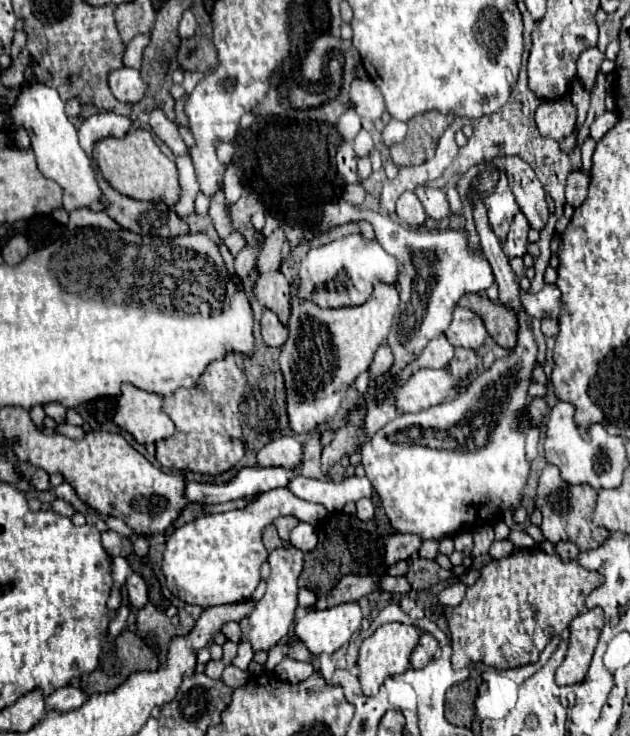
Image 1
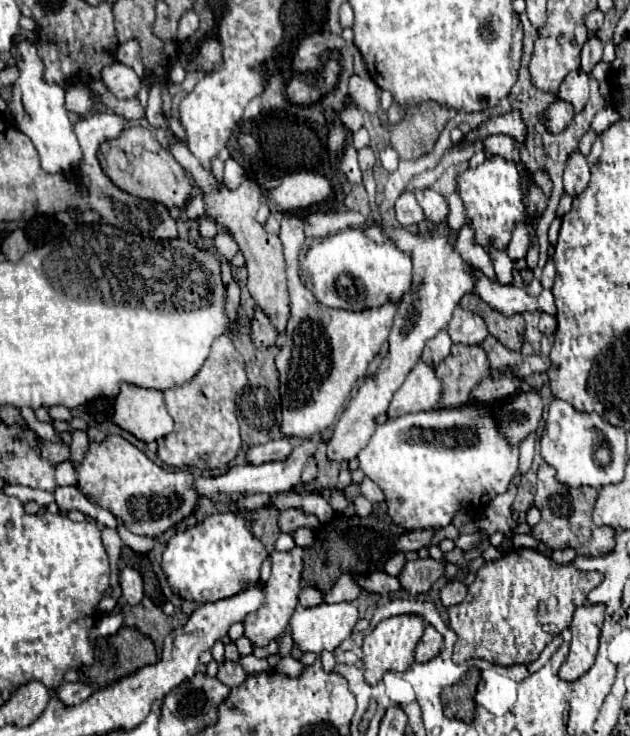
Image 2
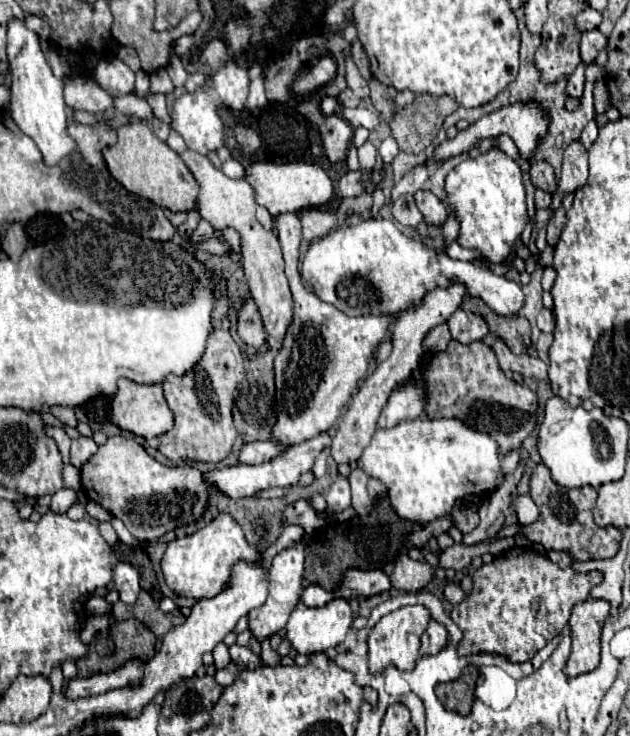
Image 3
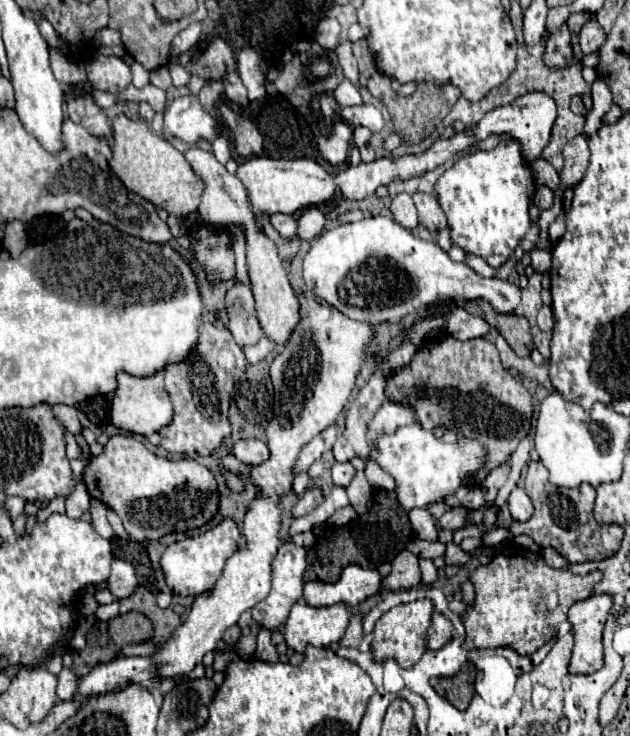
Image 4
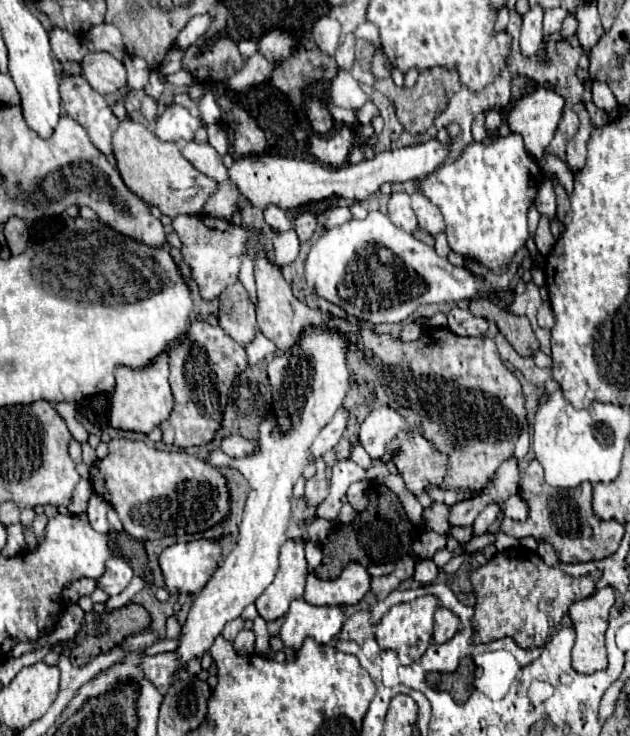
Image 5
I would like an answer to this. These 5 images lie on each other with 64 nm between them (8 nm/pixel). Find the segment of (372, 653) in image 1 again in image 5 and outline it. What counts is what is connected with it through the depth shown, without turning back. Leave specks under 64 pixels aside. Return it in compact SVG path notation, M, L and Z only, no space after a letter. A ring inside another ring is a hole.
M426 594L426 596L420 596L412 602L402 602L402 604L396 604L388 610L386 616L382 616L380 624L376 626L376 640L382 648L390 648L390 650L396 650L398 658L400 658L400 664L412 664L416 662L424 652L426 648L430 646L432 642L432 628L434 628L434 610L438 606L438 598L432 596L432 594Z

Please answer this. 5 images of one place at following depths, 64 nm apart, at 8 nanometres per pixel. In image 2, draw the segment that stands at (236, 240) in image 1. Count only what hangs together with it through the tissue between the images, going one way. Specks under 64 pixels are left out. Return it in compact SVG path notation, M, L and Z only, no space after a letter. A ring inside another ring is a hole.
M218 232L216 236L214 236L214 250L218 252L218 254L222 254L224 258L228 258L228 260L232 260L232 256L238 252L238 244L234 242L234 238L230 236L230 234L226 234L226 232Z

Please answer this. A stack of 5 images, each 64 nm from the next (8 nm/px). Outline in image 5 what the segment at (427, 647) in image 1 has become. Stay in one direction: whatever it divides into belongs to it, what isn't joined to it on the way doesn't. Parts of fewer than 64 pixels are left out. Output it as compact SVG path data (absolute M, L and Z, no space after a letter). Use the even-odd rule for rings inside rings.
M438 606L434 614L434 642L442 644L444 640L450 640L456 634L458 626L460 626L458 616L452 610Z

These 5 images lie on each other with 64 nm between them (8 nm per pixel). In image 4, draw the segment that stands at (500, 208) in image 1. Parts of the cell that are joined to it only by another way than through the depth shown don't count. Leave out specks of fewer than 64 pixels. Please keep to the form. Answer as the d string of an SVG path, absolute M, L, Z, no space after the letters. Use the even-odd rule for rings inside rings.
M508 138L500 142L494 150L484 152L476 150L472 154L466 154L454 162L452 168L448 168L434 184L434 194L448 218L450 228L450 240L454 246L462 248L468 254L476 254L484 258L492 268L502 266L516 250L520 240L526 236L530 228L528 218L528 206L536 192L536 180L530 164L522 156L522 146L516 138Z

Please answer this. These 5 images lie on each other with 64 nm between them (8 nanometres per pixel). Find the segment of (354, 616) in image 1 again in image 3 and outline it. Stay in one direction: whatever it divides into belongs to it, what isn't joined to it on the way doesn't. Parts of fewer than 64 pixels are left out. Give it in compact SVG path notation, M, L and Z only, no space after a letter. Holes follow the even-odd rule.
M334 600L322 608L310 608L310 606L304 606L302 602L298 602L298 606L292 610L290 620L286 624L286 638L290 640L292 648L298 654L324 652L324 650L334 648L340 642L344 642L346 632L352 626L352 620L354 620L354 614L352 614L348 600Z

